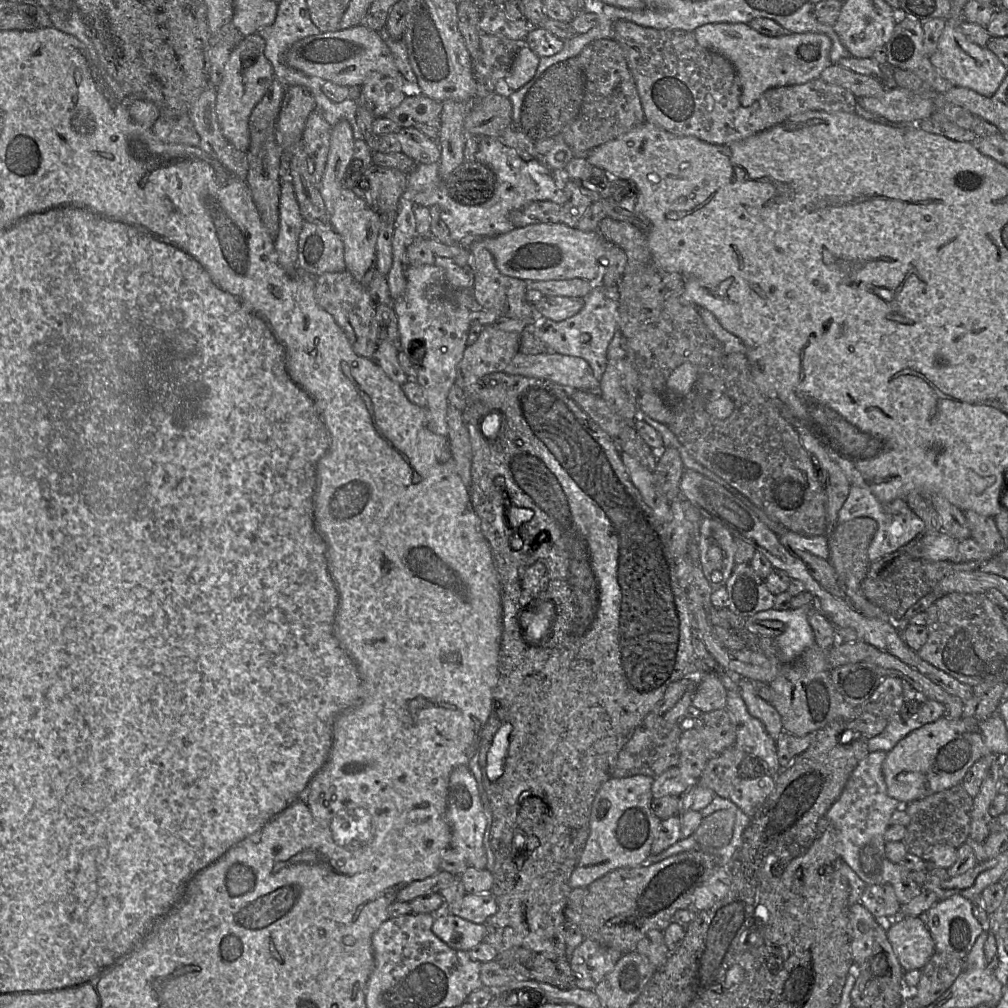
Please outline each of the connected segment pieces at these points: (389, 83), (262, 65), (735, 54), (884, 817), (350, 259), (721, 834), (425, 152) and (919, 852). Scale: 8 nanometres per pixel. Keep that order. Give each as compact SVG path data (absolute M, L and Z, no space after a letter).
M399 72L392 76L371 79L361 86L358 106L366 107L376 118L384 117L407 96L403 92L404 84L405 79Z
M259 33L244 36L231 50L221 80L215 87L215 111L221 132L232 146L245 153L250 147L250 115L276 79L273 68L264 55L264 48L265 41Z
M709 23L692 32L700 46L722 55L732 63L741 83L740 103L743 106L751 105L769 89L804 84L810 80L818 79L822 71L832 65L830 60L832 42L825 34L788 33L770 37L755 31L744 23Z
M884 751L868 753L853 770L841 795L826 814L827 820L834 827L836 833L835 852L867 885L893 885L904 879L912 879L922 886L928 880L926 871L907 870L899 863L891 862L885 855L886 841L884 835L889 826L892 813L900 806L897 800L887 794L887 787L882 773L882 764L886 755L887 753Z
M340 120L332 126L329 151L319 191L328 212L330 224L343 242L346 270L367 289L375 272L376 243L381 216L346 186L346 178L354 153L354 141L355 134L347 120Z
M719 810L704 817L694 838L702 851L718 850L729 844L735 824L735 813L730 810Z
M415 127L401 128L396 134L402 146L401 152L417 164L431 164L439 161L441 153L436 140L429 138Z
M961 783L908 803L904 807L910 822L903 839L907 852L922 857L929 847L937 844L946 844L958 849L969 838L972 805L973 798L968 795Z

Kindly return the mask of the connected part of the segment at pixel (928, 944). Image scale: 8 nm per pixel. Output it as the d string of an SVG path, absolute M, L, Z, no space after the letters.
M899 914L889 923L886 933L904 971L921 970L936 951L922 917Z

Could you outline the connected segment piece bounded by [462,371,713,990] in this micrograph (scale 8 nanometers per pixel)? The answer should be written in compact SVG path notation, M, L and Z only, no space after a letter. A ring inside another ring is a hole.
M504 371L491 373L483 376L472 385L467 386L465 389L463 389L465 393L466 407L462 411L462 417L469 433L469 439L472 449L471 483L468 487L469 497L472 508L479 519L482 534L484 535L490 546L501 587L501 639L498 661L499 679L497 686L493 692L492 710L488 720L481 730L480 741L477 748L477 753L479 756L479 766L482 775L482 784L489 802L492 817L490 829L490 846L494 855L494 867L493 871L491 872L493 876L491 893L497 903L496 913L487 918L486 922L484 923L486 927L486 933L483 941L490 944L496 950L495 961L497 961L502 967L510 970L517 980L533 980L550 984L562 990L569 990L576 988L576 977L567 959L567 946L565 942L566 921L564 917L564 909L567 906L568 896L571 891L571 888L569 886L571 874L577 866L577 863L580 859L589 835L589 816L593 800L602 784L612 777L612 773L619 752L630 739L636 727L663 698L667 688L676 681L702 677L703 675L701 674L701 672L708 672L713 670L711 670L702 660L698 659L694 653L692 646L693 614L691 612L691 601L689 599L689 592L687 591L687 589L681 588L678 585L675 575L676 559L672 559L663 546L663 542L660 536L661 523L655 519L651 509L645 504L640 493L631 482L628 471L625 468L620 457L621 451L617 447L616 443L594 421L592 421L576 403L574 403L574 401L566 394L564 387L565 386L560 386L546 380L524 377L520 375L510 375L505 373ZM536 562L541 562L545 566L547 573L547 583L544 590L542 590L542 592L534 600L528 602L528 607L526 607L525 604L522 604L522 588L520 586L520 579L524 568ZM541 623L546 623L546 626L548 625L548 629L541 639L534 638L534 636L531 634L531 627L539 627L541 626Z

